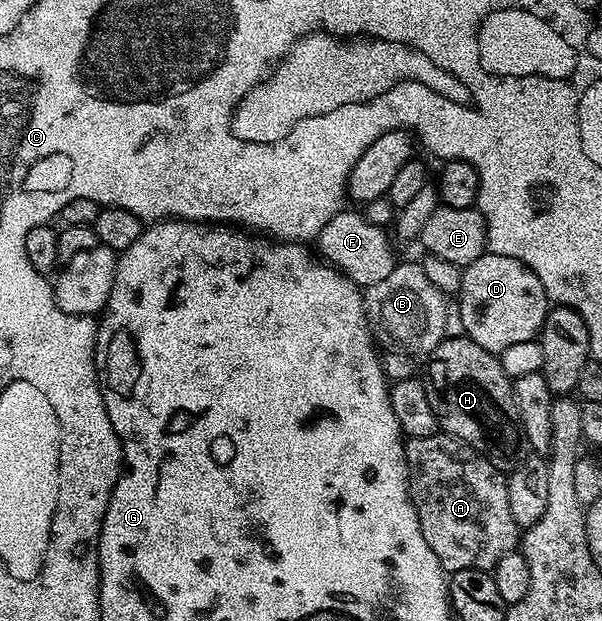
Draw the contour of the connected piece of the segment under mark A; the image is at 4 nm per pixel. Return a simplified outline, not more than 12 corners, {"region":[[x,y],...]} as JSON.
{"region":[[453,436],[409,439],[408,493],[445,573],[522,540],[508,481]]}

